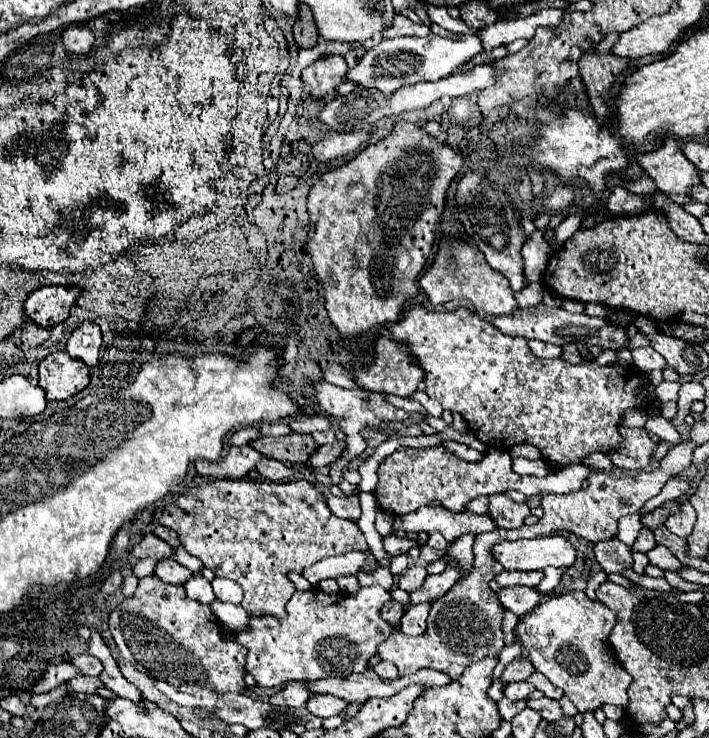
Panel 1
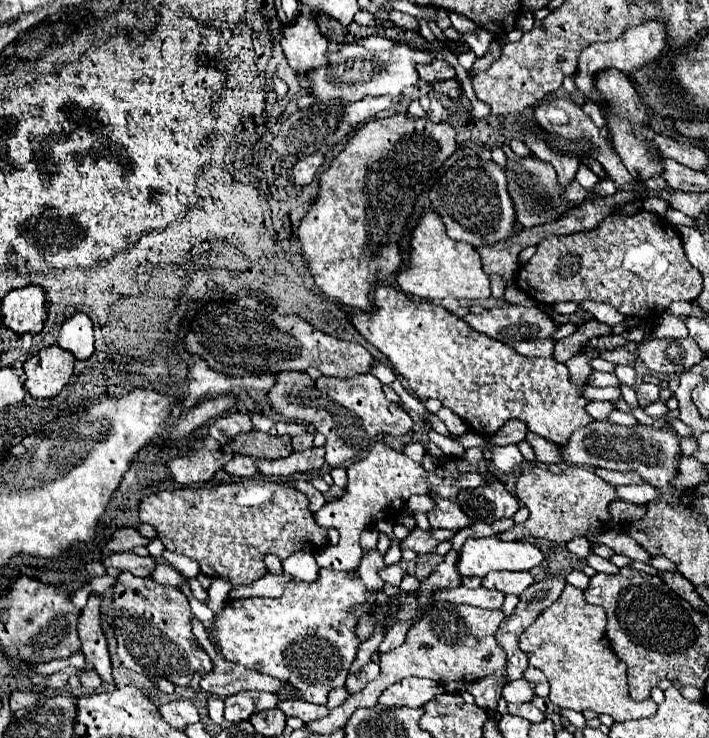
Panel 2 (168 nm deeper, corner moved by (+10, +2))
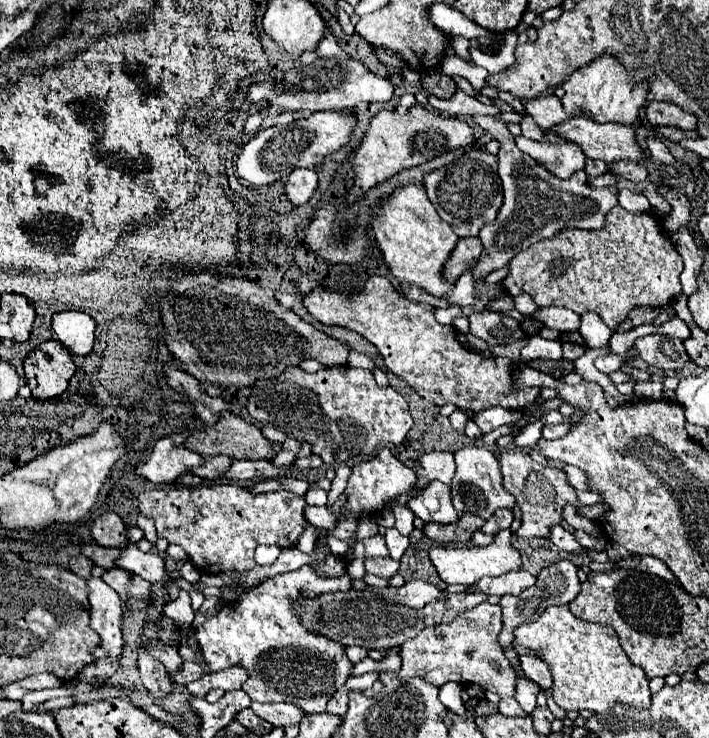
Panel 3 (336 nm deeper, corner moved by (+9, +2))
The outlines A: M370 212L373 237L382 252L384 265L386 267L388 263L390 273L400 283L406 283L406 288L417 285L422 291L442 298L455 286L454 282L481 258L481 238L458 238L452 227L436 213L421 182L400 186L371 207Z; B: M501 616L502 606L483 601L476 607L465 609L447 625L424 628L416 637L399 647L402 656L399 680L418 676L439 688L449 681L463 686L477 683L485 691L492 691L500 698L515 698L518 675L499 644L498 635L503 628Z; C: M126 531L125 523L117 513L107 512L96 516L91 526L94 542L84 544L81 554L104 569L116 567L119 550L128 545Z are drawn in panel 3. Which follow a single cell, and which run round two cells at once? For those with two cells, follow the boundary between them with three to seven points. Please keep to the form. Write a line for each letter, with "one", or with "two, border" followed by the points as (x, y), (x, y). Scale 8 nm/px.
A: two, border (459, 238), (440, 271), (447, 281), (453, 283)
B: one
C: two, border (94, 542), (102, 546), (111, 546), (119, 549)

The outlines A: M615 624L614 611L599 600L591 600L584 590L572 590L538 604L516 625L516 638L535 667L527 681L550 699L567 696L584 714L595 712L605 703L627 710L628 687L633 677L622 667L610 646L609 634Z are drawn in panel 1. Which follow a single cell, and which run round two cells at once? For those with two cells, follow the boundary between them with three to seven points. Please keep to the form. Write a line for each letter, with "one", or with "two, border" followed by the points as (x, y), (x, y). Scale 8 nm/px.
A: two, border (535, 670), (544, 674), (564, 694)

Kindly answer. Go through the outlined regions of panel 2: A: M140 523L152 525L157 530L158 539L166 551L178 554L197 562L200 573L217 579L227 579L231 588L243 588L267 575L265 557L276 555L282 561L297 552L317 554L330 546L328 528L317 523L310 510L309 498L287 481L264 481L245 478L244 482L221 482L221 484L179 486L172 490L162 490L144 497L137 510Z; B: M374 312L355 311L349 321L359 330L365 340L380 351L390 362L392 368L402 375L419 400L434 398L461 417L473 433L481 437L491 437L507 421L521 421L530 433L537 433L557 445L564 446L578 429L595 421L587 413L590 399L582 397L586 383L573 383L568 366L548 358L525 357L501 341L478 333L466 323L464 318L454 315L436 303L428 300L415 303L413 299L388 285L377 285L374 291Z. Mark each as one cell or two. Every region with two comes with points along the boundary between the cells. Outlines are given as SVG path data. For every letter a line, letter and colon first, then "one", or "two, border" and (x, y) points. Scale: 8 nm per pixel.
A: one
B: one

